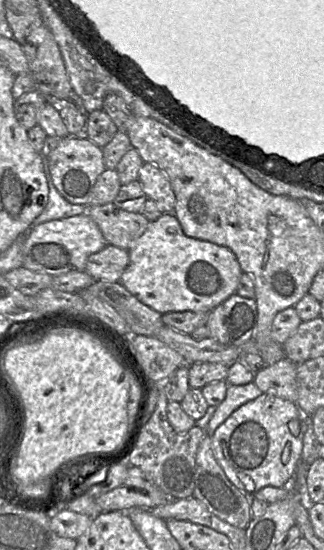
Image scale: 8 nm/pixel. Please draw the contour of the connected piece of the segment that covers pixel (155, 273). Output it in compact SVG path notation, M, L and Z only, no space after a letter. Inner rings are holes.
M168 213L149 221L147 229L129 248L128 254L129 263L119 282L140 302L161 314L183 311L210 312L236 293L243 273L235 254L228 247L186 236L175 215Z

